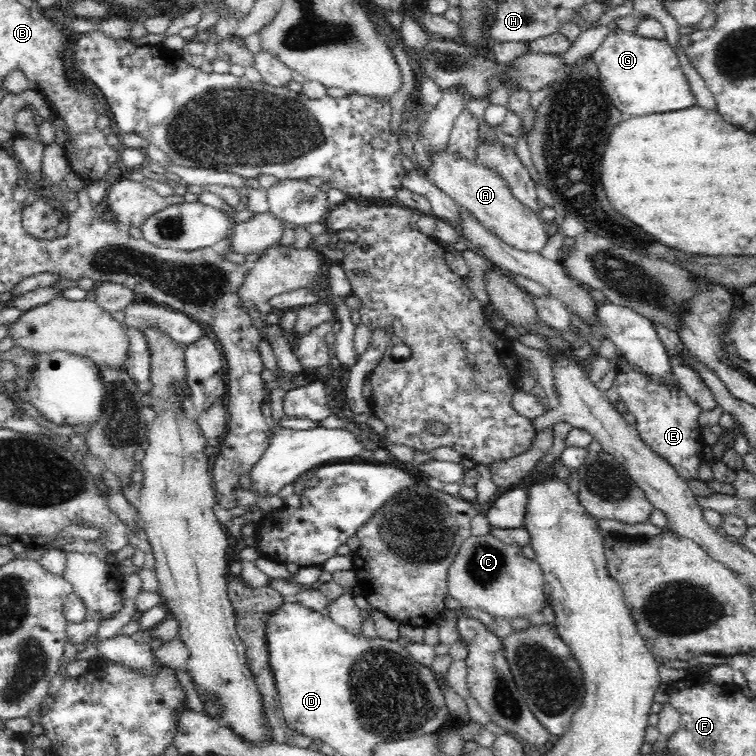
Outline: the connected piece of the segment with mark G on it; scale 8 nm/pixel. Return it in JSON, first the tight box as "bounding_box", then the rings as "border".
{"bounding_box":[593,28,696,117],"border":[[[619,28],[610,31],[593,53],[599,77],[612,104],[632,117],[676,112],[696,105],[676,52],[666,40],[642,38]]]}

